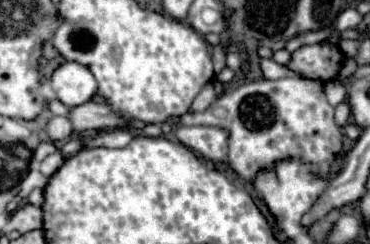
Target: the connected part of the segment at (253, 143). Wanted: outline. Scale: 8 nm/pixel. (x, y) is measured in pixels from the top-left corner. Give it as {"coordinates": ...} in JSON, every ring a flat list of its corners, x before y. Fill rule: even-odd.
{"coordinates":[[285,77,277,81,261,79,239,85,235,91,223,93,207,111,185,113,183,125,219,127,229,133,227,163,249,183,261,171,271,171,283,159,299,159,311,165,311,171,325,177,329,165,343,147,343,135,333,121,335,109,325,99,323,83]]}

